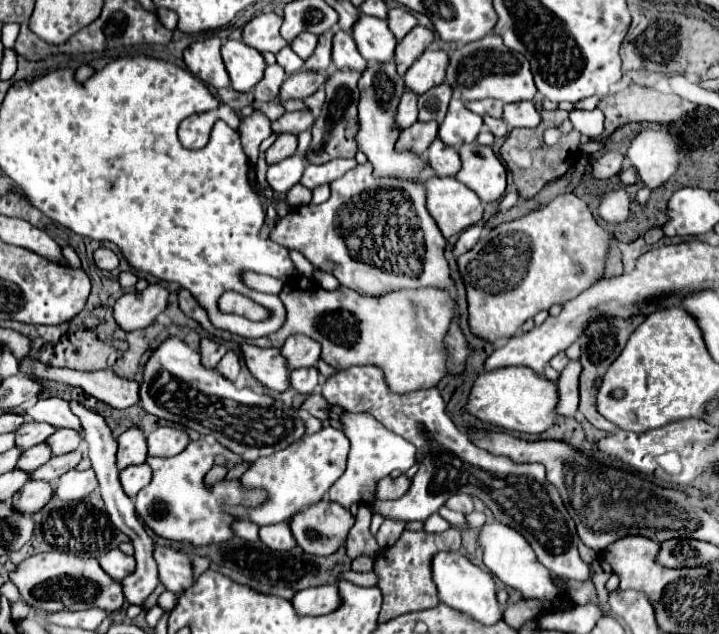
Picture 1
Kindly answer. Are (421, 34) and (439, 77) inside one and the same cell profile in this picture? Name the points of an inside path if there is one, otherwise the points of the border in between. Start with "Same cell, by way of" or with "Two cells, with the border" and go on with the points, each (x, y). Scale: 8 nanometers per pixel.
Two cells, with the border (402, 76), (405, 76), (409, 67), (428, 48), (433, 47)

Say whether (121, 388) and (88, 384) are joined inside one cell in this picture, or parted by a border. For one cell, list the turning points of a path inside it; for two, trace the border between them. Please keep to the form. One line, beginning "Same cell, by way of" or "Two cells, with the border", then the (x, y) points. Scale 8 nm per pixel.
Same cell, by way of (105, 391)

